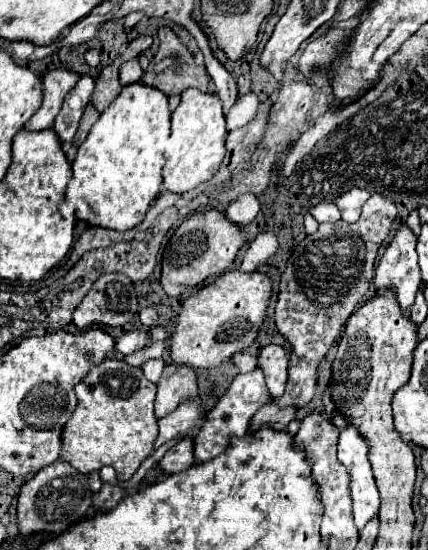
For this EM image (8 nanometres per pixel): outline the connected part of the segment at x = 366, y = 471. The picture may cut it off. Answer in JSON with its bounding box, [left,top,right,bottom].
[338,423,380,531]

